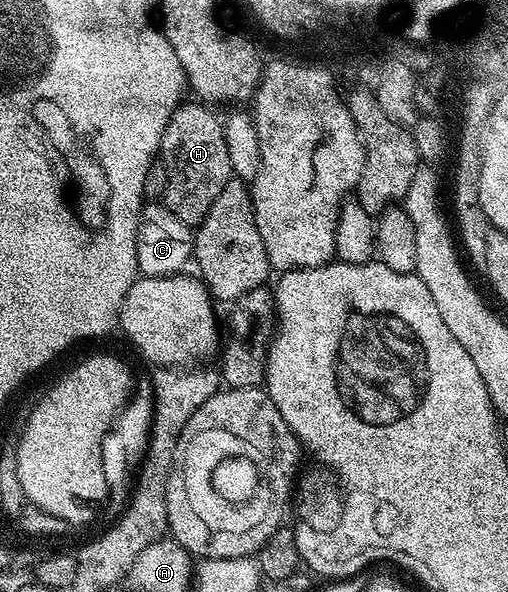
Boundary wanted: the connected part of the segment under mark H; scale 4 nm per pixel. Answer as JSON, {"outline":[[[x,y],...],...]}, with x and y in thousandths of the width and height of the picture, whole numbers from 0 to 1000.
{"outline":[[[388,171],[378,172],[358,172],[356,179],[346,181],[337,191],[337,198],[317,226],[313,275],[317,269],[317,282],[325,287],[325,336],[321,334],[321,346],[337,360],[344,360],[344,367],[352,367],[352,373],[360,373],[376,385],[386,385],[388,378],[400,373],[407,353],[415,353],[423,333],[431,333],[431,326],[439,326],[439,313],[451,309],[459,296],[459,280],[455,279],[455,265],[447,258],[443,226],[435,216],[437,203],[425,201],[411,189],[417,186],[409,179]]]}

